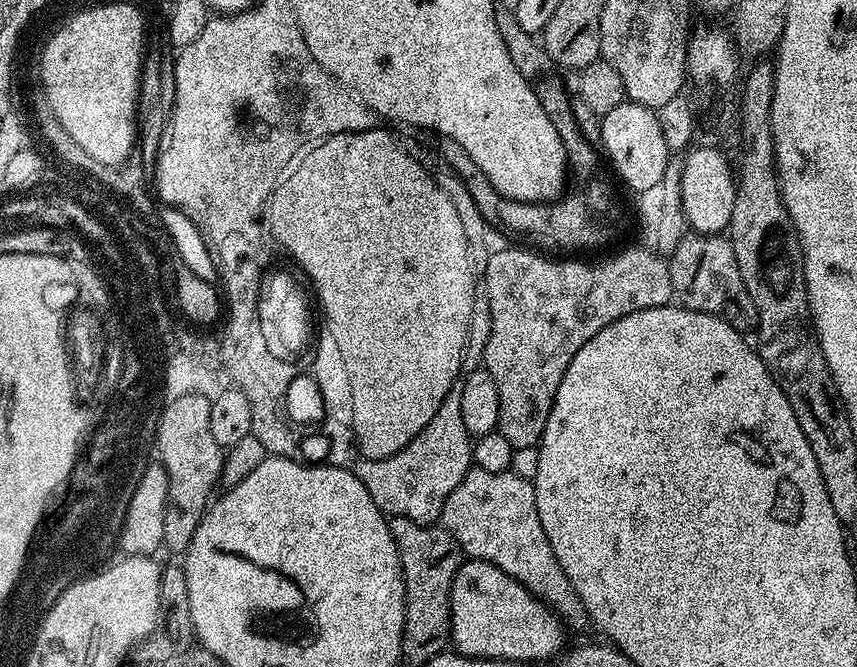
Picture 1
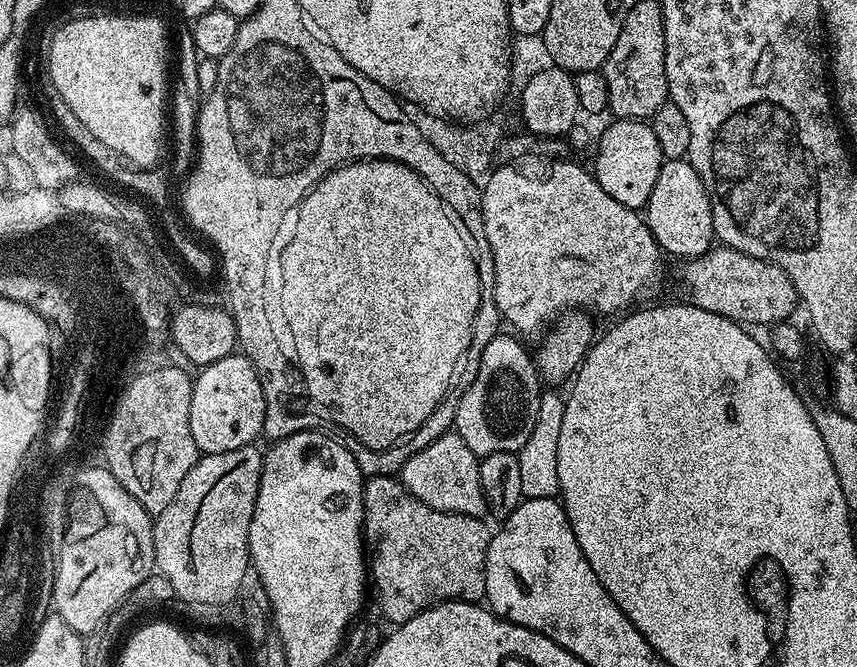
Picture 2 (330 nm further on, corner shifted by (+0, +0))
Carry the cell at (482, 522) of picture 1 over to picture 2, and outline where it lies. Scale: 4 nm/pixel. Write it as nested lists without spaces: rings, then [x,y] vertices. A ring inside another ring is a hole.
[[[455,430],[442,434],[438,442],[430,442],[426,450],[418,450],[418,454],[411,456],[398,473],[398,479],[410,495],[434,510],[457,512],[463,516],[480,516],[485,511],[480,460]]]

